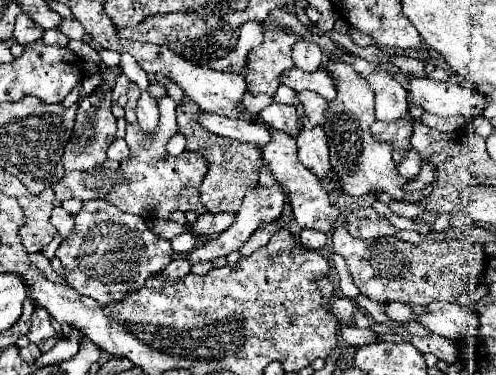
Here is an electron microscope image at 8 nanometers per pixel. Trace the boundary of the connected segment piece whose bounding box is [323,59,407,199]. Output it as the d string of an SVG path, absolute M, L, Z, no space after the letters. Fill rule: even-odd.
M331 59L325 71L337 81L337 97L329 103L329 121L325 121L323 131L329 141L331 165L337 171L339 179L343 181L345 193L353 197L361 197L361 195L369 195L371 189L377 187L381 193L401 199L405 195L403 185L407 183L407 179L401 177L393 165L391 159L393 149L387 143L377 143L369 131L371 123L375 121L373 93L369 85L353 71L351 65L343 61Z

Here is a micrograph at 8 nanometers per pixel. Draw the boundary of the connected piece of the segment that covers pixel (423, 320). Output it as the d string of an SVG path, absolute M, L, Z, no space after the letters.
M429 303L415 323L431 333L457 341L479 327L479 317L475 311L459 303Z

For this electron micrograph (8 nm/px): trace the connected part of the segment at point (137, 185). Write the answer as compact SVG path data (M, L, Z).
M130 82L127 91L127 103L124 106L127 122L126 140L130 155L122 161L107 159L99 167L91 171L75 171L65 175L59 183L53 185L55 197L59 201L79 197L81 201L89 199L105 199L119 207L125 213L139 215L143 219L169 219L173 211L195 211L197 215L203 215L205 209L199 201L199 185L207 173L207 163L199 153L183 151L179 157L173 157L167 153L165 145L178 130L176 121L177 104L173 99L165 96L159 103L160 121L154 133L145 133L136 118L136 106L141 91L139 87Z

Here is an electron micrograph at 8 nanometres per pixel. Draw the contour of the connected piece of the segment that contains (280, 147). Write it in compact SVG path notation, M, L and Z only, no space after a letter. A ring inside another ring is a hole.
M269 127L269 131L271 131L271 141L261 147L261 155L263 155L265 165L275 175L277 183L289 195L297 225L301 229L317 229L317 231L323 231L323 233L333 231L333 227L337 223L337 217L339 217L339 209L329 201L319 177L315 173L311 173L309 169L305 169L305 165L297 159L295 139L291 135L287 135L287 133L283 133L283 131L273 129L273 127Z

